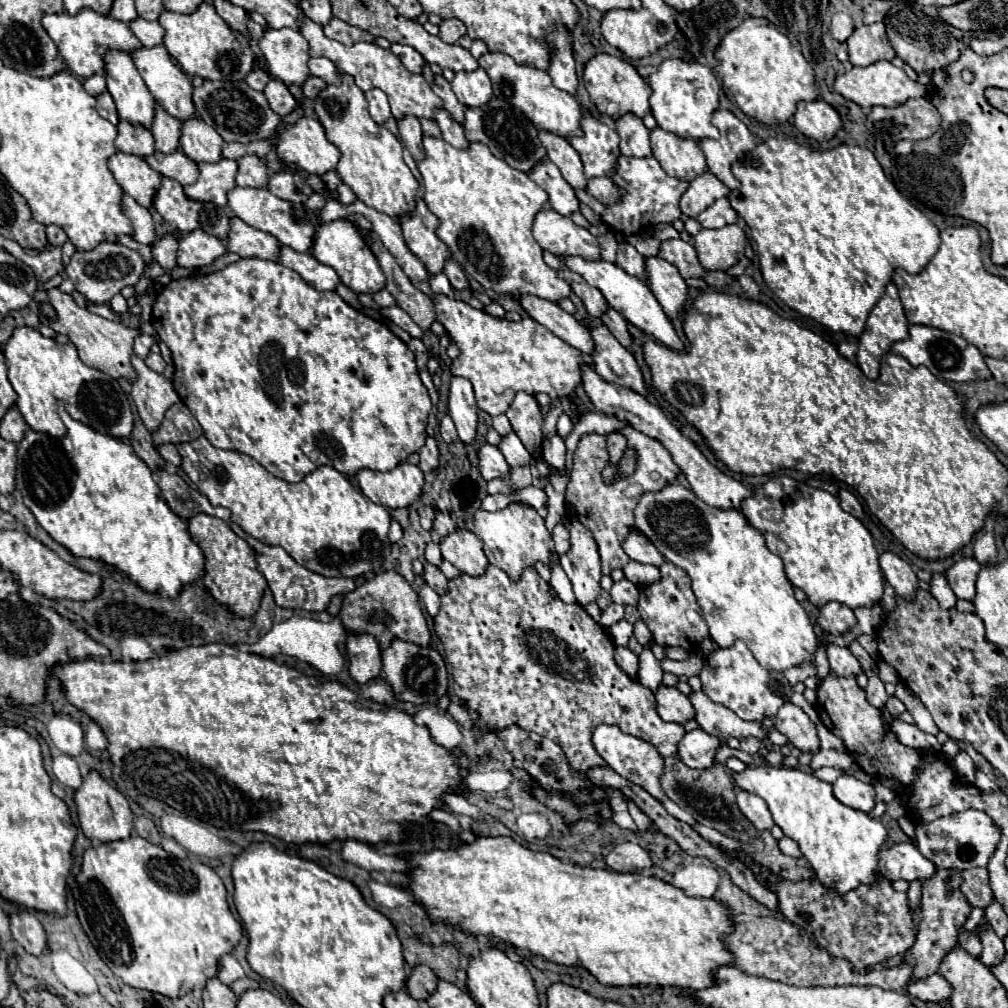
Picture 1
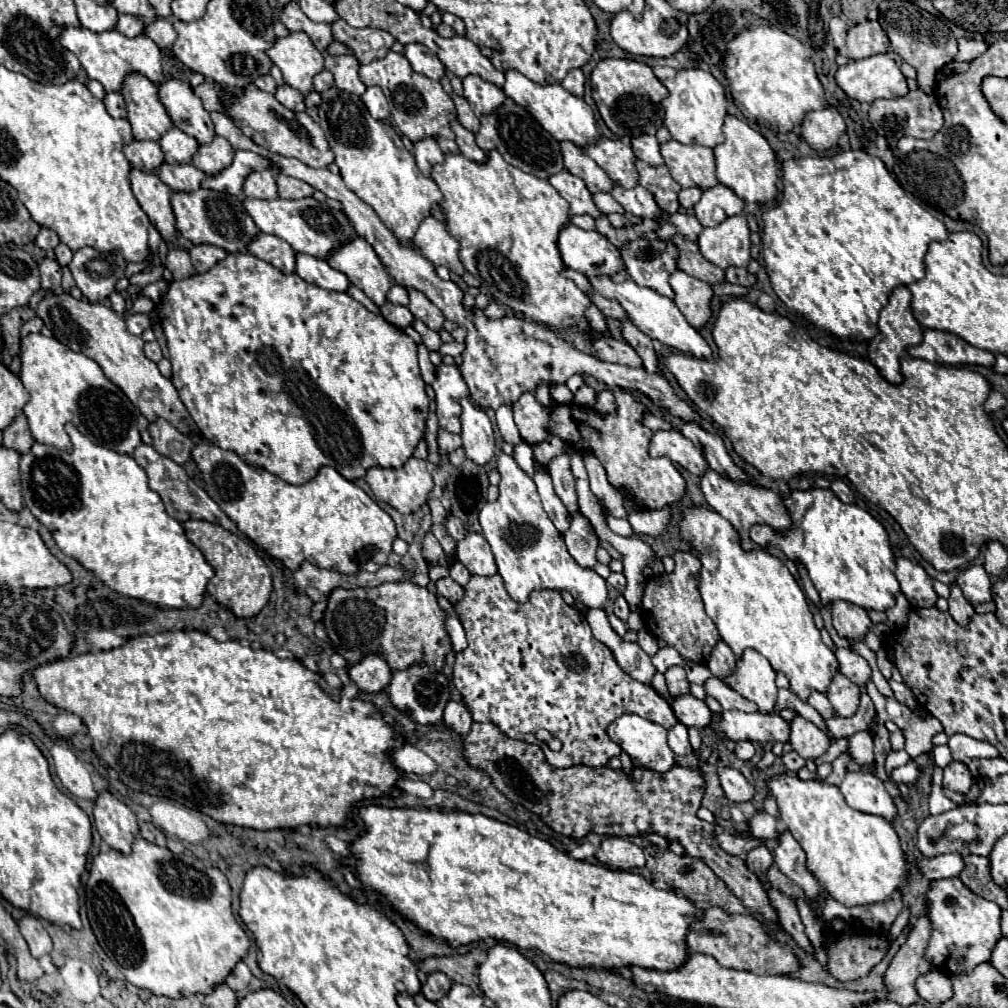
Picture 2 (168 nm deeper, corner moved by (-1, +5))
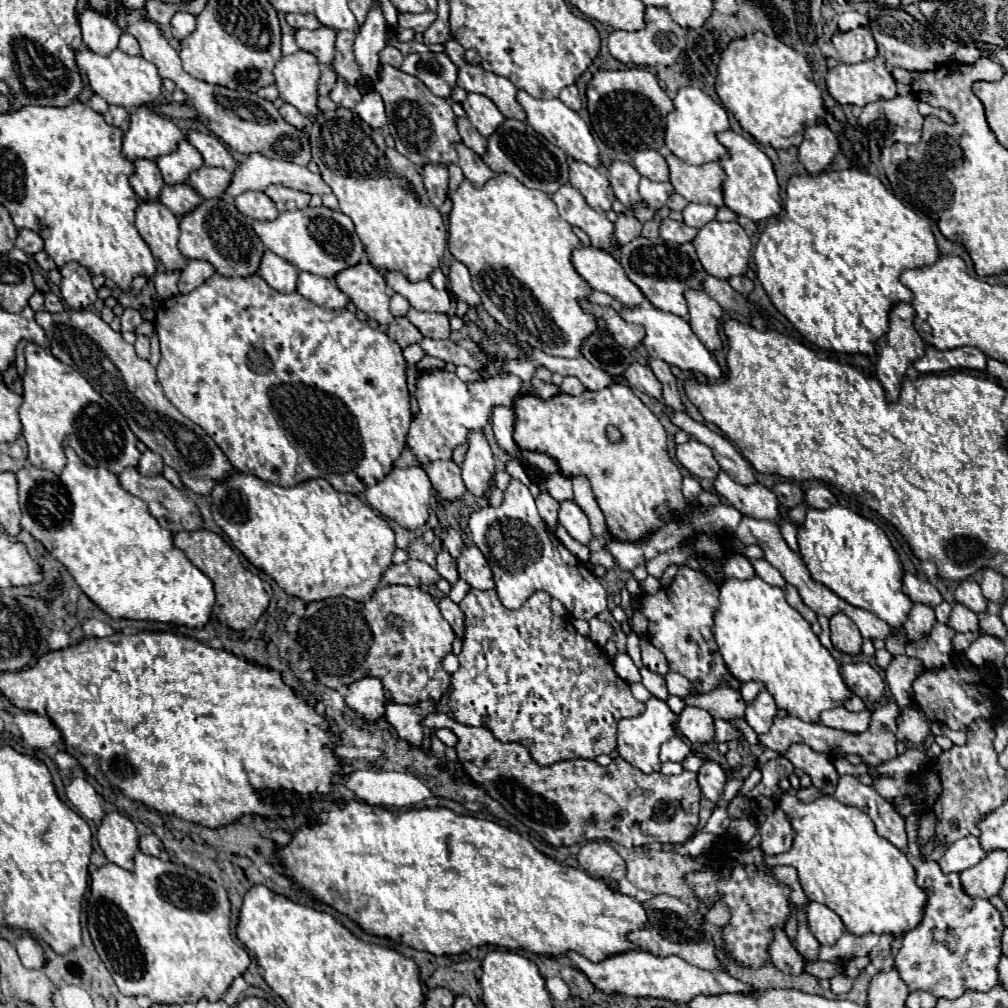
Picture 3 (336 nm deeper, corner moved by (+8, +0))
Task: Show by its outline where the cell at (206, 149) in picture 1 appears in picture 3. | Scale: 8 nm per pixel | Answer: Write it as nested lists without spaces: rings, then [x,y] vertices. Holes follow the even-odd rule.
[[[202,166],[200,170],[190,174],[190,186],[202,198],[222,198],[230,184],[230,178],[230,172],[224,172],[224,168]]]

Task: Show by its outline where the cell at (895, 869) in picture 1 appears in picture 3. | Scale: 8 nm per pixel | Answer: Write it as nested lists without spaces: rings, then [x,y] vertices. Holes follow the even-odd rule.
[[[964,836],[958,842],[946,846],[946,854],[940,858],[940,868],[944,872],[962,872],[970,866],[976,866],[986,858],[986,850],[980,846],[976,836]]]

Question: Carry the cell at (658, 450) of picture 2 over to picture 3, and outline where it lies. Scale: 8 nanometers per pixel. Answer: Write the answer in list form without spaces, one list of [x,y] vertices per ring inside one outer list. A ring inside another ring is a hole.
[[[690,440],[682,446],[678,446],[676,456],[682,462],[682,466],[696,478],[714,480],[720,472],[720,466],[712,454],[712,448],[698,442],[698,440]]]

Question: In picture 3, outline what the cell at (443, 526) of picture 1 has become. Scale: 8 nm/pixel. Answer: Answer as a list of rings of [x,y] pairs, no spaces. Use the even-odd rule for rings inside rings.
[[[450,528],[450,530],[444,530],[444,532],[440,534],[440,538],[442,538],[444,548],[450,552],[450,556],[452,556],[452,558],[458,558],[460,552],[462,552],[462,548],[464,548],[464,542],[462,542],[460,534]]]

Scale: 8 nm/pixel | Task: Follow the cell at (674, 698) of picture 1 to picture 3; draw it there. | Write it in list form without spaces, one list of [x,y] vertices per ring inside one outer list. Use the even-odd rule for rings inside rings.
[[[686,706],[678,718],[678,730],[692,744],[706,744],[714,740],[714,718],[702,708]]]

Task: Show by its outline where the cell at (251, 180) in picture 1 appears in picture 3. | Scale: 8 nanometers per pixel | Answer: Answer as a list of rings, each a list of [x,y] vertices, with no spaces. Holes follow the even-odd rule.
[[[242,192],[234,198],[236,208],[252,220],[274,220],[280,212],[264,192]]]

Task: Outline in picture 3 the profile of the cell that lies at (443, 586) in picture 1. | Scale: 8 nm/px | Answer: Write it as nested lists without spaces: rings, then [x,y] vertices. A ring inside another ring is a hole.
[[[442,598],[440,602],[438,602],[438,606],[440,606],[440,612],[442,612],[442,616],[448,620],[448,624],[452,626],[452,630],[454,630],[454,634],[458,636],[458,638],[462,638],[464,636],[464,630],[466,630],[466,624],[464,624],[464,612],[458,608],[458,604],[454,604],[450,598]]]

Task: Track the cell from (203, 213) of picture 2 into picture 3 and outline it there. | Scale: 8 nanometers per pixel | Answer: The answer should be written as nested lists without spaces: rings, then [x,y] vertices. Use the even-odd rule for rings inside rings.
[[[202,200],[202,204],[180,220],[180,252],[190,260],[210,262],[222,276],[250,278],[258,272],[266,252],[262,240],[252,228],[252,220],[236,210],[230,200]]]

